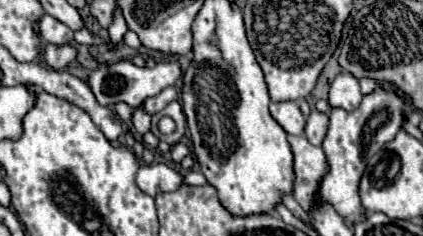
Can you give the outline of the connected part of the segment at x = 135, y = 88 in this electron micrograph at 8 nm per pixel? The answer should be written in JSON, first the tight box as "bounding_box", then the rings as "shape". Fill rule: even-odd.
{"bounding_box":[89,61,181,107],"shape":[[[119,61],[115,65],[101,65],[89,75],[89,87],[95,95],[95,99],[101,105],[115,105],[117,101],[125,101],[131,107],[141,105],[147,97],[153,97],[161,93],[165,87],[175,85],[181,79],[181,63],[179,61],[167,61],[157,63],[155,67],[137,67],[131,61]]]}

